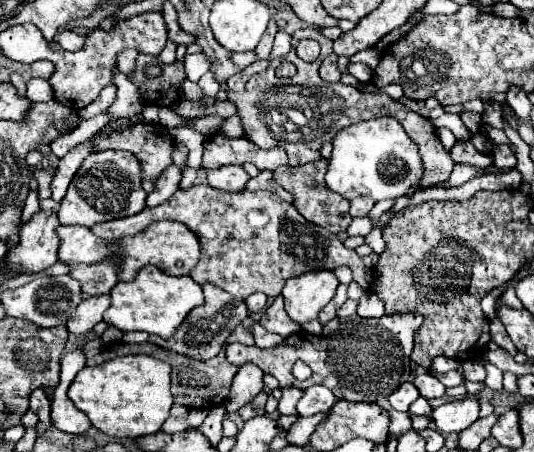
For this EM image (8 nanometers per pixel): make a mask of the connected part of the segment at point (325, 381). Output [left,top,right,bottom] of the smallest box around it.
[227,313,423,403]

